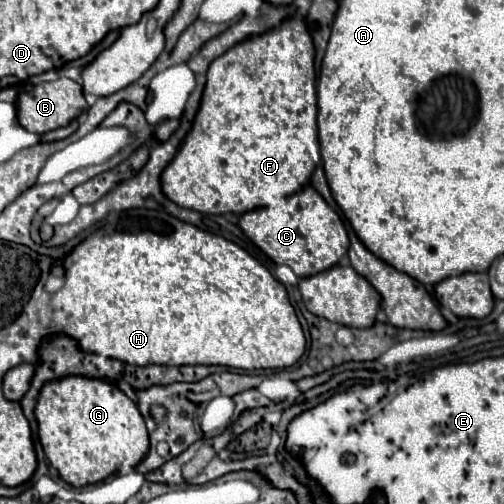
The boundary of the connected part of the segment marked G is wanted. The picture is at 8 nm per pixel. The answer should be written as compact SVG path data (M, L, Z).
M79 376L45 382L37 396L35 416L47 460L75 488L101 482L119 466L137 466L149 450L149 434L137 404L111 382Z

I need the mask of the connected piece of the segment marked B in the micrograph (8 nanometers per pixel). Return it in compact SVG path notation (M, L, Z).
M57 78L53 82L41 82L31 92L19 92L17 96L17 118L19 124L35 134L45 134L49 130L67 126L73 118L83 114L87 108L87 102L81 92L81 84L69 78Z

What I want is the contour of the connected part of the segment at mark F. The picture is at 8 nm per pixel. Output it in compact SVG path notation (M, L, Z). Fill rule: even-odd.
M287 18L277 28L269 30L269 32L263 32L263 34L255 34L255 38L247 38L247 42L239 42L239 46L233 46L231 50L227 50L227 54L221 54L219 58L215 58L215 62L211 62L211 66L207 70L207 84L205 84L205 90L203 90L203 96L201 96L201 106L199 106L199 112L197 112L197 116L193 120L193 126L187 132L185 140L181 142L175 158L161 172L161 190L163 190L163 194L171 202L175 202L177 206L197 210L197 212L203 212L203 214L227 214L227 212L243 214L247 210L267 206L275 198L291 196L293 192L307 186L315 166L321 162L319 142L317 142L317 94L315 94L315 82L317 82L317 76L315 76L315 46L313 46L313 38L309 34L305 18Z

